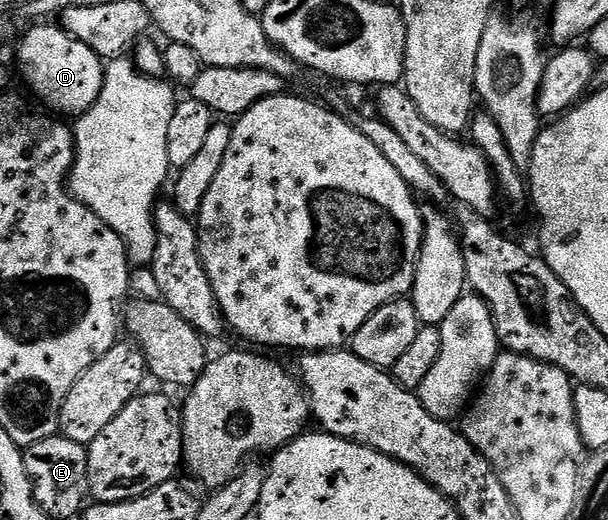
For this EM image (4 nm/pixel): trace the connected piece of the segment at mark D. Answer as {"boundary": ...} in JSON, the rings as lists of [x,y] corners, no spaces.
{"boundary":[[[60,25],[30,26],[33,27],[22,36],[21,43],[17,46],[17,66],[25,77],[24,85],[31,91],[32,97],[54,115],[86,114],[95,104],[95,100],[99,100],[99,92],[105,83],[102,58],[91,48],[87,48],[87,44],[75,40],[67,31],[62,30]]]}

